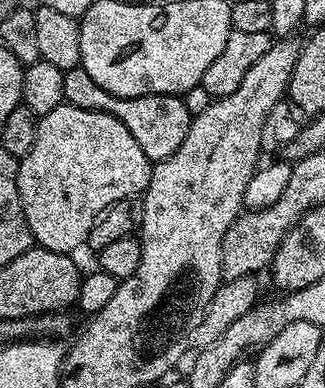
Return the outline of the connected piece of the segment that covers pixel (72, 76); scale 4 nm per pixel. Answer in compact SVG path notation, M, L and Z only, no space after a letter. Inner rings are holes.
M80 66L64 72L64 101L80 110L103 112L115 116L124 126L128 126L128 134L136 138L140 150L152 162L166 160L184 142L190 129L192 119L190 111L184 106L181 95L176 96L137 96L136 98L120 98L108 94L92 78L88 78L88 70Z

